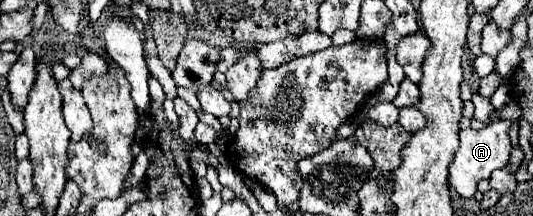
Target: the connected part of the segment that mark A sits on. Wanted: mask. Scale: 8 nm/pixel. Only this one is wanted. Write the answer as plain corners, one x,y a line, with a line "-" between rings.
501,117
499,121
487,125
481,131
475,129
465,129
459,133
459,151
455,153
455,159
449,167
449,185
457,191
457,195
471,199
477,191
477,183
481,179
489,179
489,175
495,169
503,169
509,163
509,153
511,153
511,141
509,141
509,125
511,121

